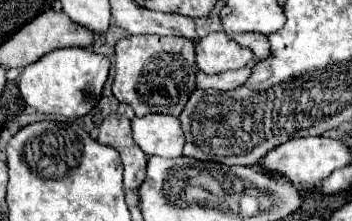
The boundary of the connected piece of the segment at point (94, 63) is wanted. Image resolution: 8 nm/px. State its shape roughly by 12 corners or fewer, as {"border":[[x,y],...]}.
{"border":[[55,49],[17,83],[37,111],[83,117],[99,103],[111,61]]}

